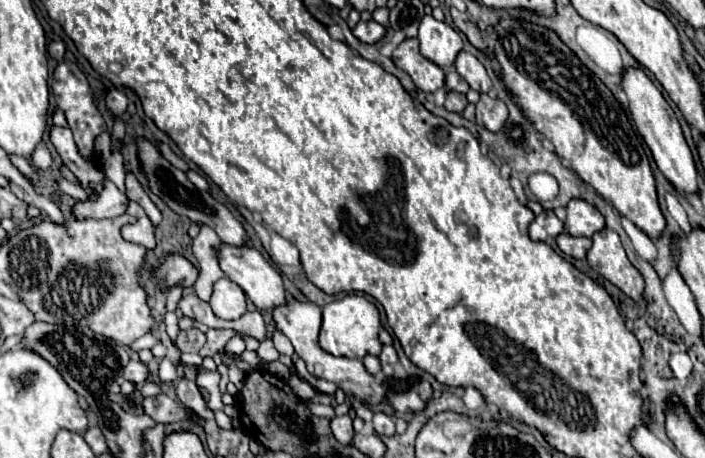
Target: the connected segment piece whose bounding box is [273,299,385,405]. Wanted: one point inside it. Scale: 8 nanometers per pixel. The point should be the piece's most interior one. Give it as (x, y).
(299, 321)

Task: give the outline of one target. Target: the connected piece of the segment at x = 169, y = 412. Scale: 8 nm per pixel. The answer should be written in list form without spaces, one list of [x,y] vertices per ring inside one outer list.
[[[159,393],[155,397],[145,397],[141,401],[141,409],[157,423],[171,423],[177,419],[183,419],[183,411],[179,409],[179,405],[165,393]]]

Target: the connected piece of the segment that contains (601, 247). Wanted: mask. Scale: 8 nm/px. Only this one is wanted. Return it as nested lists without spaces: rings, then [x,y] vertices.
[[[599,231],[593,235],[593,247],[587,253],[591,269],[619,287],[627,297],[639,301],[645,289],[643,275],[627,259],[621,239],[615,231]]]

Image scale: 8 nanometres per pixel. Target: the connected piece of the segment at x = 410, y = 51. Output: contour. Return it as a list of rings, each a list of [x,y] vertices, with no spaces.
[[[405,39],[395,51],[393,51],[393,63],[403,69],[405,73],[409,73],[409,77],[413,79],[413,83],[427,93],[437,91],[439,87],[443,87],[443,69],[437,67],[435,63],[431,63],[429,59],[425,59],[419,53],[419,41],[417,39]]]

